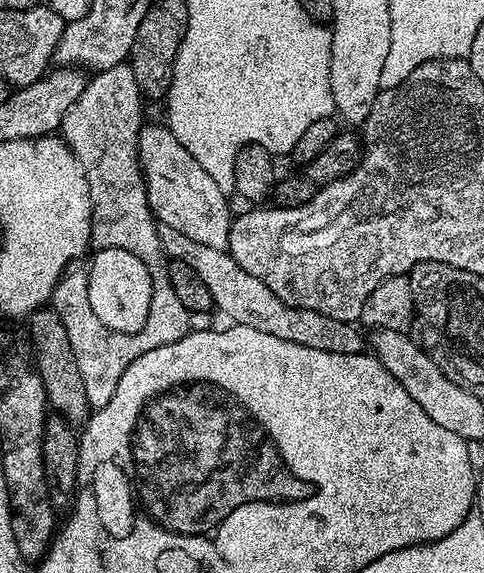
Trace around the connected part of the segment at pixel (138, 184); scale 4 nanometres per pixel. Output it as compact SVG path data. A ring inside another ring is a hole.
M127 61L119 62L117 66L111 66L105 70L97 70L87 79L82 96L68 111L64 113L64 121L60 123L59 133L62 135L68 147L74 152L76 159L80 161L80 167L90 188L90 200L92 201L92 241L96 248L113 246L132 252L134 256L141 258L150 272L150 281L153 284L153 295L150 299L150 310L147 313L146 324L137 330L115 330L106 326L101 317L94 312L90 304L90 279L87 273L65 273L56 290L52 294L51 305L56 315L62 320L66 328L66 336L70 336L70 348L74 348L74 360L78 364L78 372L82 372L82 384L86 384L86 396L92 410L101 410L106 404L110 404L110 396L114 396L118 380L122 380L122 372L130 368L138 356L150 352L154 348L162 348L166 344L174 344L174 340L184 337L189 333L190 315L182 300L174 292L174 288L168 279L168 262L164 249L160 247L160 231L158 223L148 206L146 196L146 184L144 172L140 169L140 149L138 140L140 132L145 125L144 106L142 95L138 88L138 80L134 80L134 72Z

